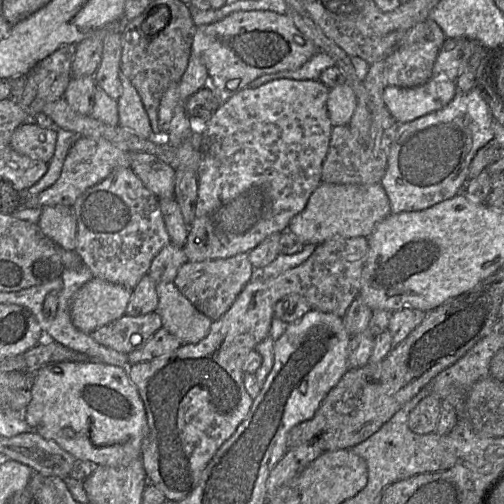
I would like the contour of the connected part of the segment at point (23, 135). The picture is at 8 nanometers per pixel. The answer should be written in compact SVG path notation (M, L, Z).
M29 119L15 129L12 134L10 144L16 152L48 163L55 152L57 135L58 133L56 130L43 128L34 120Z

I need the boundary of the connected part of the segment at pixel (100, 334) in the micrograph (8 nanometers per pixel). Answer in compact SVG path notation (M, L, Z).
M157 312L142 316L124 314L121 318L102 326L90 333L100 345L129 354L141 349L162 327L162 319Z

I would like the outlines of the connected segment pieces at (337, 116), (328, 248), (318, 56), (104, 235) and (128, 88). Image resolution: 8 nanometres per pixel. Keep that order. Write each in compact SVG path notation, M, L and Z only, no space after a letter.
M346 82L330 88L327 98L327 110L332 125L348 125L356 105L356 94Z
M338 236L317 245L313 253L302 264L291 268L276 277L264 278L261 276L261 272L257 272L254 268L254 277L244 287L244 289L239 294L233 305L228 309L228 311L226 311L220 318L212 321L210 331L204 339L196 344L182 344L177 350L168 355L164 355L161 358L155 358L146 362L140 362L128 367L127 373L129 379L138 390L141 400L143 401L147 418L148 433L142 444L141 462L148 482L150 484L153 484L157 489L159 489L163 493L167 501L181 501L194 490L194 488L198 485L201 475L208 463L212 460L212 458L219 450L219 448L223 445L223 443L232 436L237 427L249 413L253 404L253 399L247 393L244 386L243 364L246 355L255 350L257 344L259 344L261 341L269 336L271 323L274 317L275 304L284 296L292 293L297 293L305 297L305 299L313 309L322 312L333 313L343 318L349 306L359 294L361 287L361 274L367 258L368 249L368 237L358 236L346 238Z
M318 51L305 64L297 70L284 70L276 73L262 75L252 82L247 87L256 88L266 82L288 78L295 80L319 80L321 73L336 65L333 58L323 51Z
M119 167L98 184L88 188L71 206L77 220L77 237L75 251L79 254L82 262L91 270L96 278L123 285L133 290L142 277L148 274L151 262L154 257L161 251L163 247L171 243L170 237L165 227L163 216L159 206L158 198L142 183L140 178L133 172L131 168Z
M120 71L122 94L117 99L119 126L148 140L156 140L142 100L130 80Z

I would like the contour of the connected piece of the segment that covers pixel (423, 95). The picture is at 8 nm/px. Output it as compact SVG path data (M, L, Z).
M432 77L425 84L416 87L387 85L383 100L392 117L403 124L444 108L457 93L455 81Z

